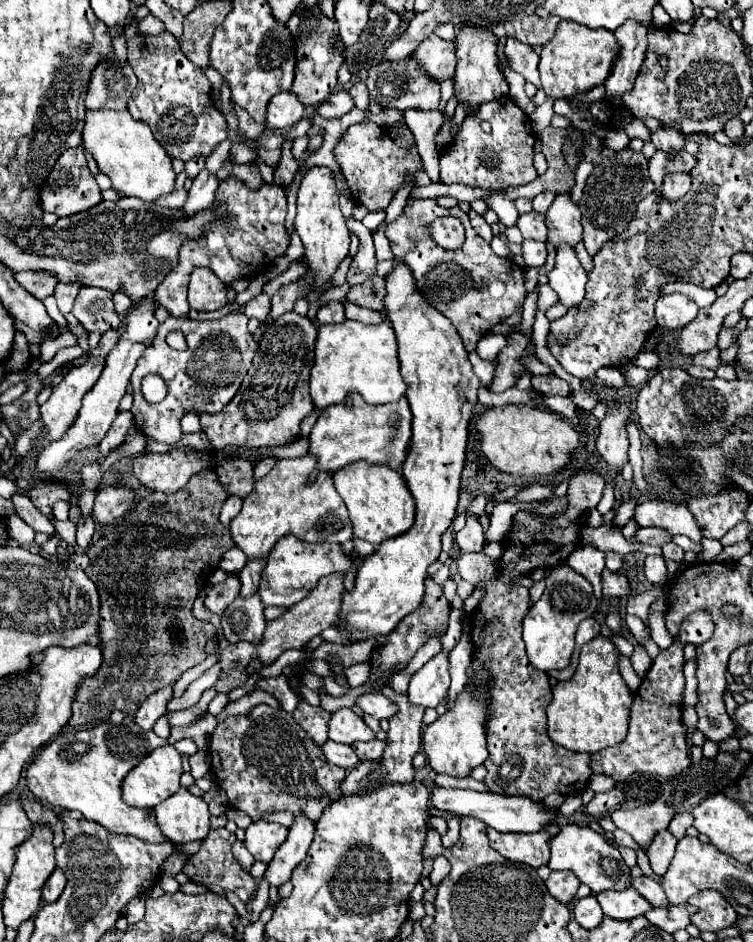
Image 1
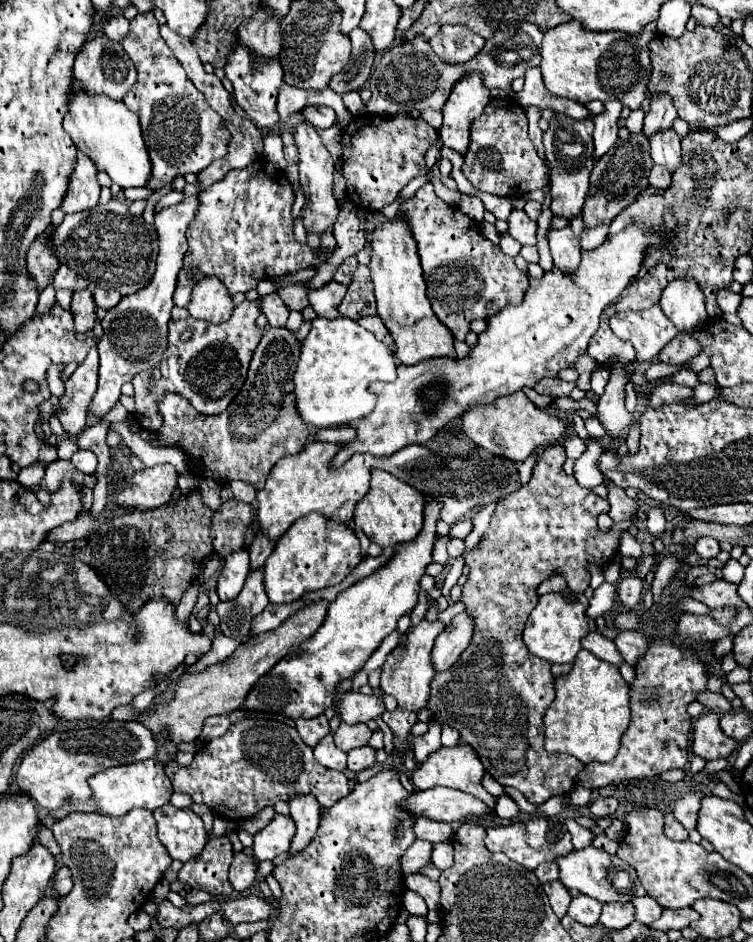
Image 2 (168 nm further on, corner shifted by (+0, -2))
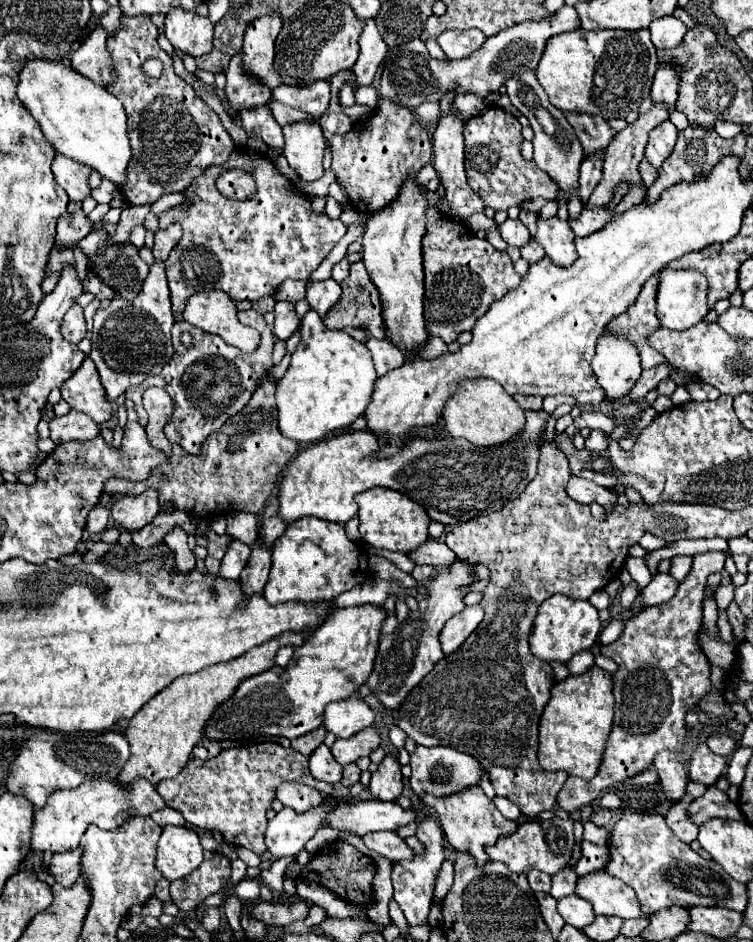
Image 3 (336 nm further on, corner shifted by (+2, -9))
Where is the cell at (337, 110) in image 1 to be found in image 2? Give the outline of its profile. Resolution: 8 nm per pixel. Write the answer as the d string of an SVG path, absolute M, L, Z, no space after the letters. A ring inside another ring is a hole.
M307 107L307 109L303 109L303 115L311 125L315 125L319 129L327 129L327 127L335 125L335 119L337 119L331 107Z

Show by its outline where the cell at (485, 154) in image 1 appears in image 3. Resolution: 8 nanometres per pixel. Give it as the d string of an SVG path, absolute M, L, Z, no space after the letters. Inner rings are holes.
M489 106L477 116L473 116L465 128L465 172L467 182L483 200L485 206L497 210L509 210L511 206L519 206L531 198L545 198L553 200L557 196L555 182L547 172L539 170L533 160L523 160L519 154L521 138L521 124L519 120L501 110L499 106Z

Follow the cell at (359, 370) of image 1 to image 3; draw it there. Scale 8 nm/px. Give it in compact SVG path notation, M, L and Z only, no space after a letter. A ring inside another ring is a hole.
M309 310L301 320L301 342L291 356L291 364L285 376L277 382L275 400L277 400L277 426L281 434L299 444L311 444L351 426L365 412L371 400L375 380L377 374L367 346L353 340L347 332L325 328L319 314L315 310Z

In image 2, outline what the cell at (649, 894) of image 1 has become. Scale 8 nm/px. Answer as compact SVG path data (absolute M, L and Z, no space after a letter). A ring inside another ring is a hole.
M649 895L633 899L633 905L635 905L635 919L645 925L653 923L663 913L663 907L657 901L653 901L653 897L649 897Z

